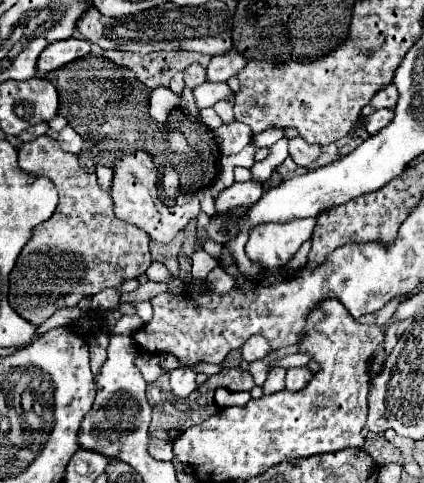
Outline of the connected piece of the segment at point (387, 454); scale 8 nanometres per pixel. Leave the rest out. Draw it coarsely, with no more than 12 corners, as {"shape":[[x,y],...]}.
{"shape":[[383,435],[364,442],[377,466],[400,464],[402,452]]}

